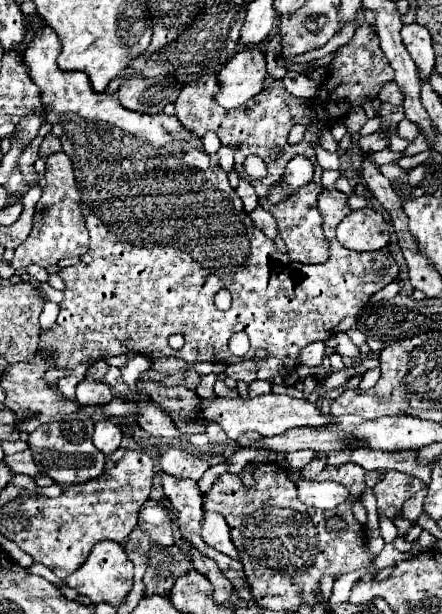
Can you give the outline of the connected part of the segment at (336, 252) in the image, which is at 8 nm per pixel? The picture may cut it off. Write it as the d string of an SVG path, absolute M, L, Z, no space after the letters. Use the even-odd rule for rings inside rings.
M44 26L42 32L28 44L26 48L26 64L30 66L30 76L34 80L34 84L40 88L40 96L44 102L44 110L46 110L46 120L52 124L52 132L60 138L64 152L70 156L72 166L74 166L74 176L76 176L76 184L78 184L78 192L80 192L80 200L82 200L82 214L84 214L84 222L86 228L90 232L90 248L84 256L80 256L80 262L72 268L62 268L58 272L58 276L64 280L66 288L64 288L64 300L60 304L60 314L56 318L56 322L52 324L52 328L48 330L40 330L40 342L38 342L38 352L46 352L46 356L50 358L50 368L58 368L58 370L66 370L68 374L64 378L60 378L56 382L60 394L64 398L74 398L74 388L78 382L84 380L84 372L86 368L98 360L98 358L106 358L106 356L120 356L124 352L138 352L150 360L156 360L160 356L176 356L182 358L184 362L224 362L224 364L238 364L250 358L250 354L256 348L266 348L270 358L276 360L298 360L300 350L316 340L328 340L340 332L350 330L360 314L360 308L368 302L368 298L378 292L380 288L384 288L386 284L390 284L396 276L398 276L398 264L394 262L394 258L390 258L386 254L386 250L378 250L378 252L354 252L354 250L346 250L340 242L336 242L336 224L340 222L340 218L348 216L348 196L340 190L322 190L322 196L318 198L318 210L322 214L322 229L325 237L330 244L330 256L328 262L318 264L318 266L306 266L306 264L298 264L298 262L290 262L286 256L278 254L274 248L274 242L270 238L266 238L262 234L260 228L254 226L254 222L250 220L250 216L244 212L242 200L238 198L236 190L228 184L226 174L222 172L222 168L218 166L218 156L206 156L200 154L198 148L202 148L202 140L198 136L192 136L190 132L186 132L180 122L176 120L176 116L166 116L164 112L148 116L148 114L138 114L132 110L122 108L122 104L118 102L116 94L106 94L106 92L94 92L90 88L90 80L84 72L62 72L56 64L56 56L60 54L60 42L56 38L56 34ZM220 290L228 290L232 294L232 306L226 312L216 310L214 306L214 296ZM236 332L246 332L250 338L250 354L246 354L244 358L236 358L232 356L230 348L228 348L228 340L236 334ZM172 334L182 334L184 336L184 346L176 352L168 346L168 338Z

